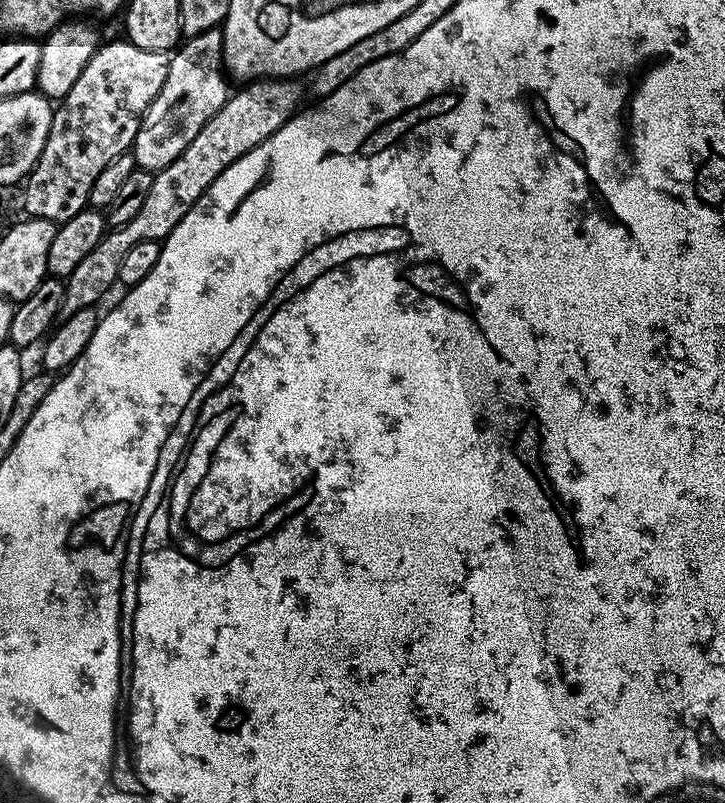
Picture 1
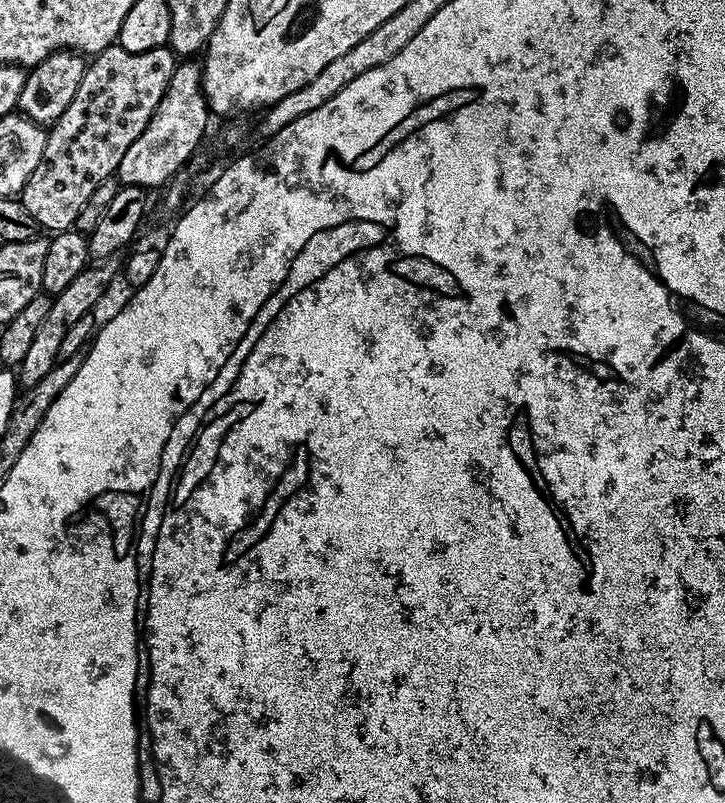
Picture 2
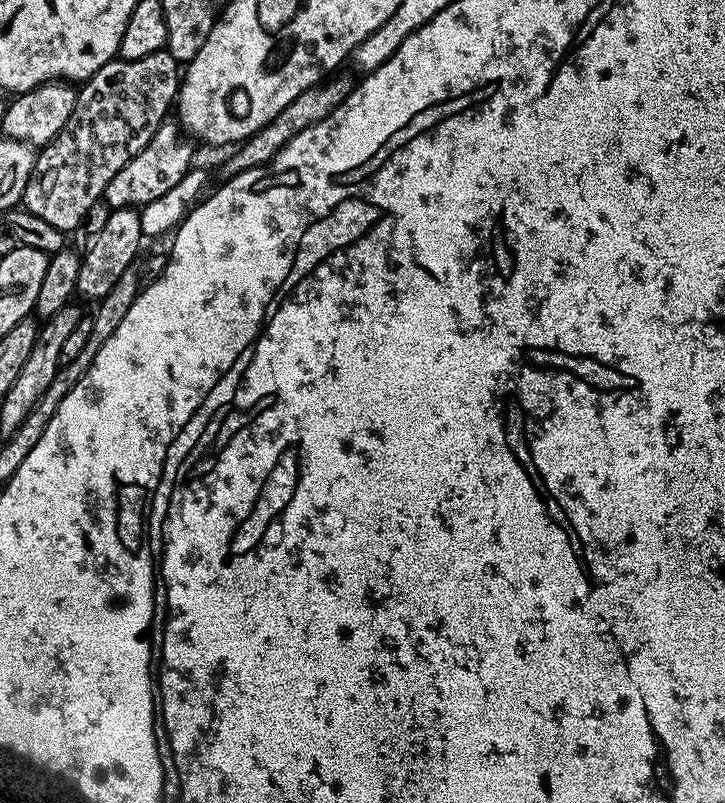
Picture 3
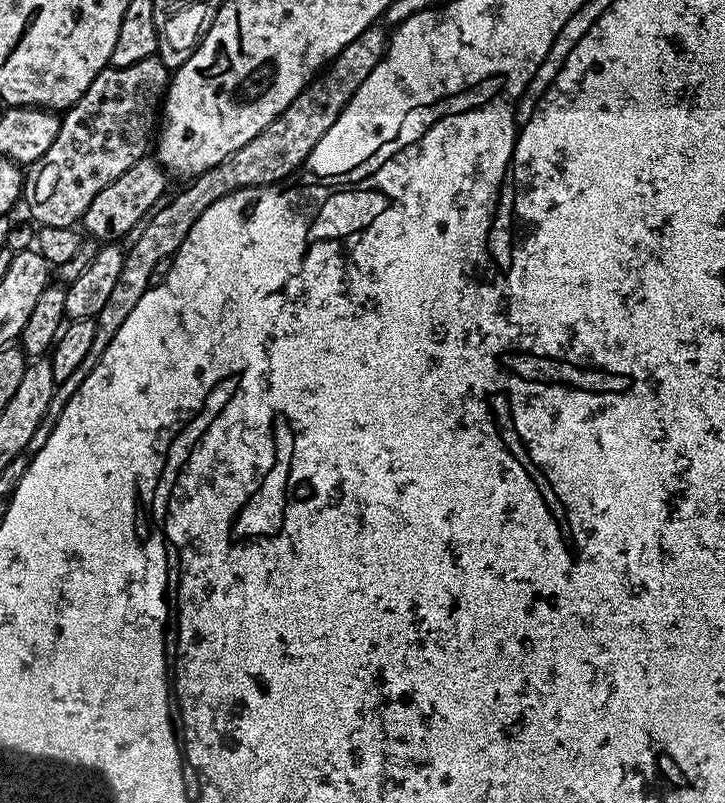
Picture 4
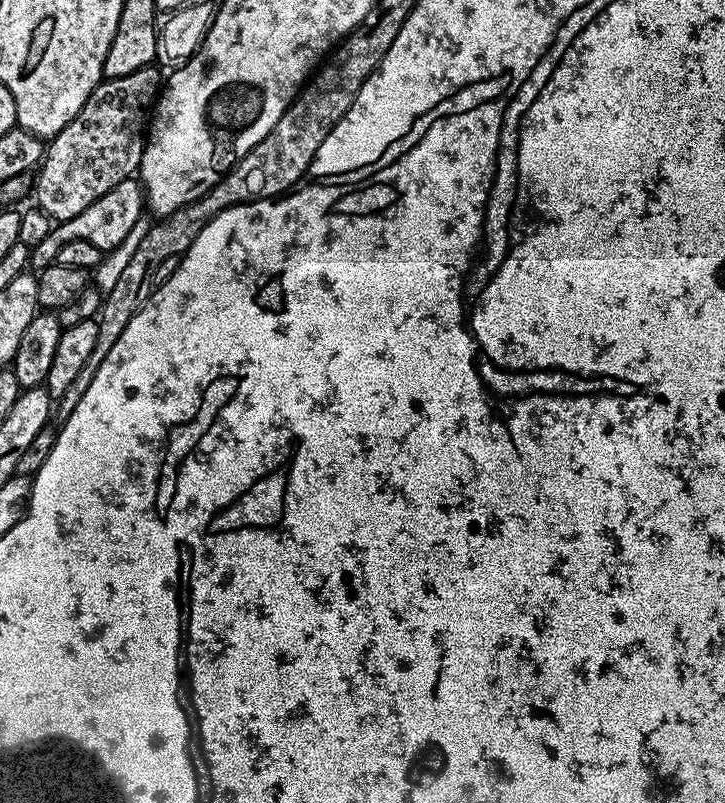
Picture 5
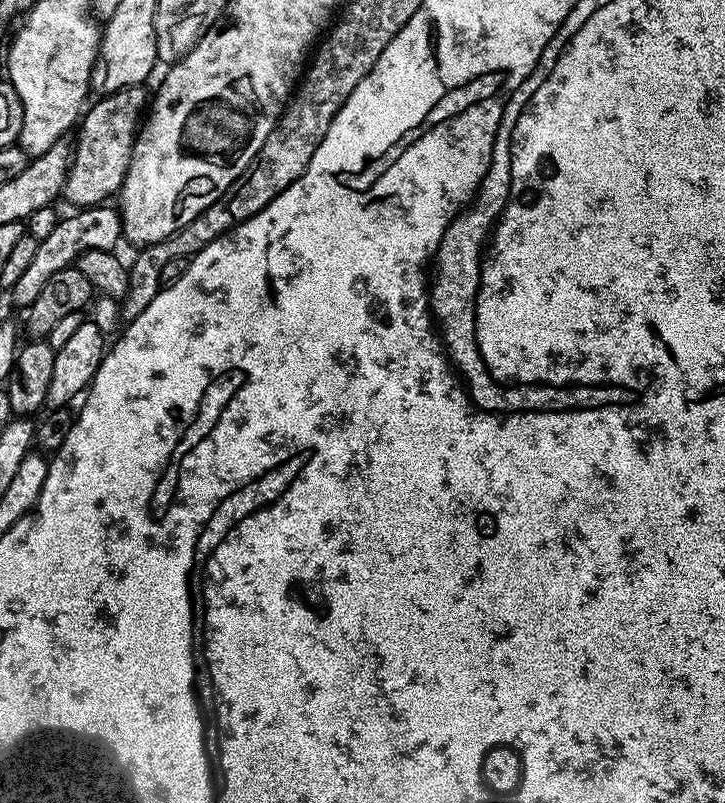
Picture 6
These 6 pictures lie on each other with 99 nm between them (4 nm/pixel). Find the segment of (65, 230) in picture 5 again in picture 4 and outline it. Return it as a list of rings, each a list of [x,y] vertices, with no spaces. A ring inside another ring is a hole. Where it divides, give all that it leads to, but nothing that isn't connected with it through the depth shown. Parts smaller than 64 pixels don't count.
[[[145,158],[134,162],[122,178],[114,178],[106,190],[102,190],[90,206],[86,206],[82,217],[83,231],[91,239],[97,242],[120,242],[123,236],[135,233],[143,225],[146,217],[161,203],[160,195],[164,192],[164,187],[170,181],[169,173],[160,165],[155,158]]]

